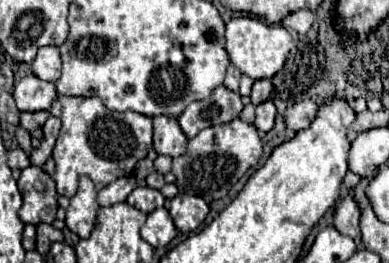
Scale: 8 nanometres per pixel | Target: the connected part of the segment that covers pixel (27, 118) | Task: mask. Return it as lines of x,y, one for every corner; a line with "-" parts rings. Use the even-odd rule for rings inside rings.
19,112
19,126
27,132
33,132
35,128
41,128
47,118
49,112

